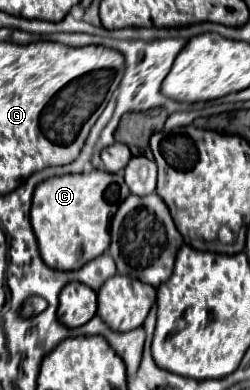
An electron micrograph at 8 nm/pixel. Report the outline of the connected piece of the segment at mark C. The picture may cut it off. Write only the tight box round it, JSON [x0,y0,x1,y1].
[30,170,128,270]

